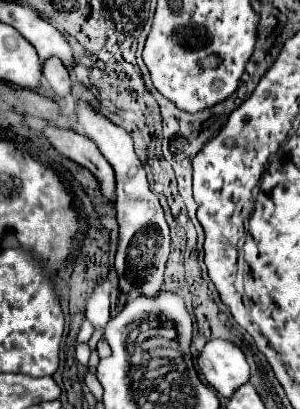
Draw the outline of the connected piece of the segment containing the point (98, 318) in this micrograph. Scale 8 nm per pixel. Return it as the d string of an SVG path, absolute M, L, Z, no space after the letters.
M99 285L89 301L87 301L87 319L95 329L105 329L109 323L109 293L105 291L105 285Z

